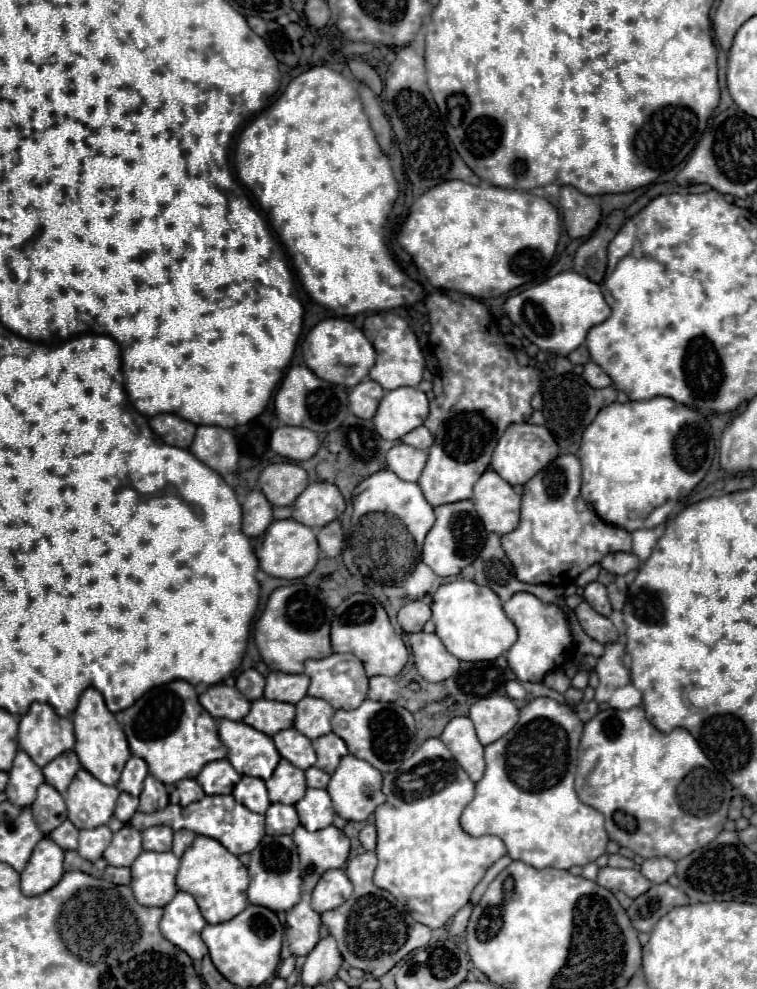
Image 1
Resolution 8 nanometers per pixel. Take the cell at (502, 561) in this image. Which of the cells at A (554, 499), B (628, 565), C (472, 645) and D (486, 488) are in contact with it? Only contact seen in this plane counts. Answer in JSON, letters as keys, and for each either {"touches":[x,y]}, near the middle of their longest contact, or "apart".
{"A":{"touches":[515,572]},"B":"apart","C":{"touches":[487,587]},"D":{"touches":[494,533]}}

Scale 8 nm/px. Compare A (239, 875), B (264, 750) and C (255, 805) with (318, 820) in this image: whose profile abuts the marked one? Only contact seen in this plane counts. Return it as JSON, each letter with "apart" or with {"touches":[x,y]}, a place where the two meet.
{"A":"apart","B":"apart","C":"apart"}

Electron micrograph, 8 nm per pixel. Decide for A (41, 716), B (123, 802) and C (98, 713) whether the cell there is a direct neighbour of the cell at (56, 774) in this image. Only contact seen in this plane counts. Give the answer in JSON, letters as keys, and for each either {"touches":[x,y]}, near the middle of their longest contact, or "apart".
{"A":{"touches":[56,757]},"B":"apart","C":{"touches":[77,757]}}

